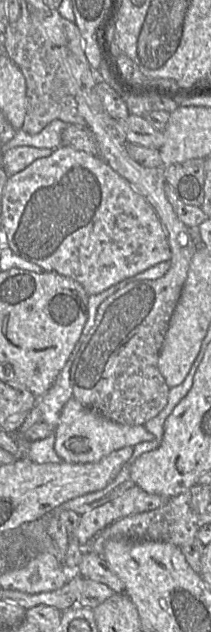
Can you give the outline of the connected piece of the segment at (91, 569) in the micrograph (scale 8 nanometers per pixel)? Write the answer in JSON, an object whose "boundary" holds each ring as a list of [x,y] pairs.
{"boundary":[[[85,551],[77,568],[77,574],[107,585],[114,593],[124,593],[124,584],[109,568],[102,553]]]}

